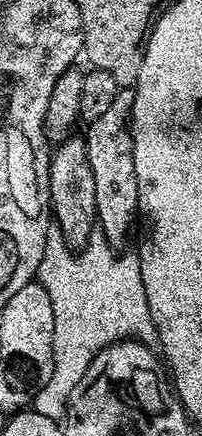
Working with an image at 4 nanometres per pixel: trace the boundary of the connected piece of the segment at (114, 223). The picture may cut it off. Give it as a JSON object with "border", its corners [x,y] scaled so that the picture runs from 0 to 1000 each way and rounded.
{"border":[[[604,202],[564,220],[564,232],[525,245],[525,257],[485,266],[431,291],[426,323],[446,394],[465,394],[465,450],[475,452],[475,498],[485,518],[535,537],[614,537],[653,498],[678,498],[693,461],[683,459],[683,413],[663,394],[663,321],[644,273],[668,204]]]}

